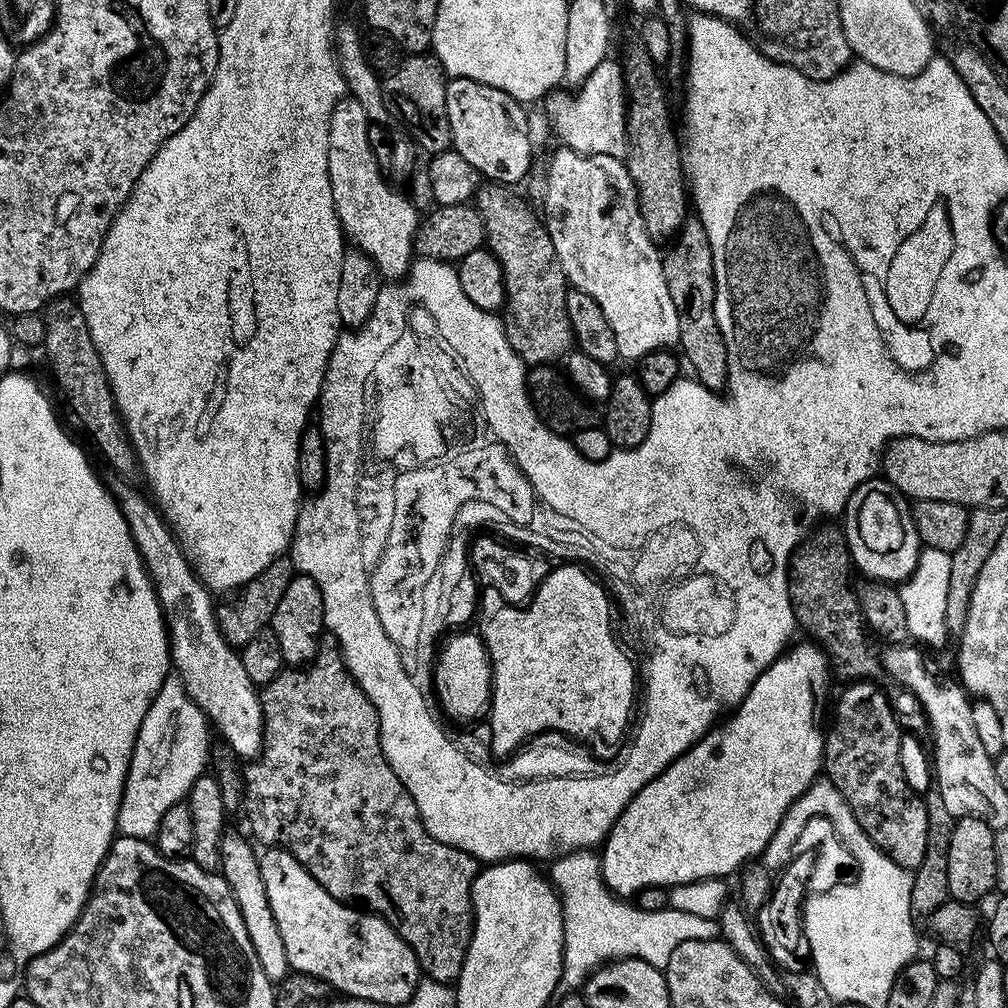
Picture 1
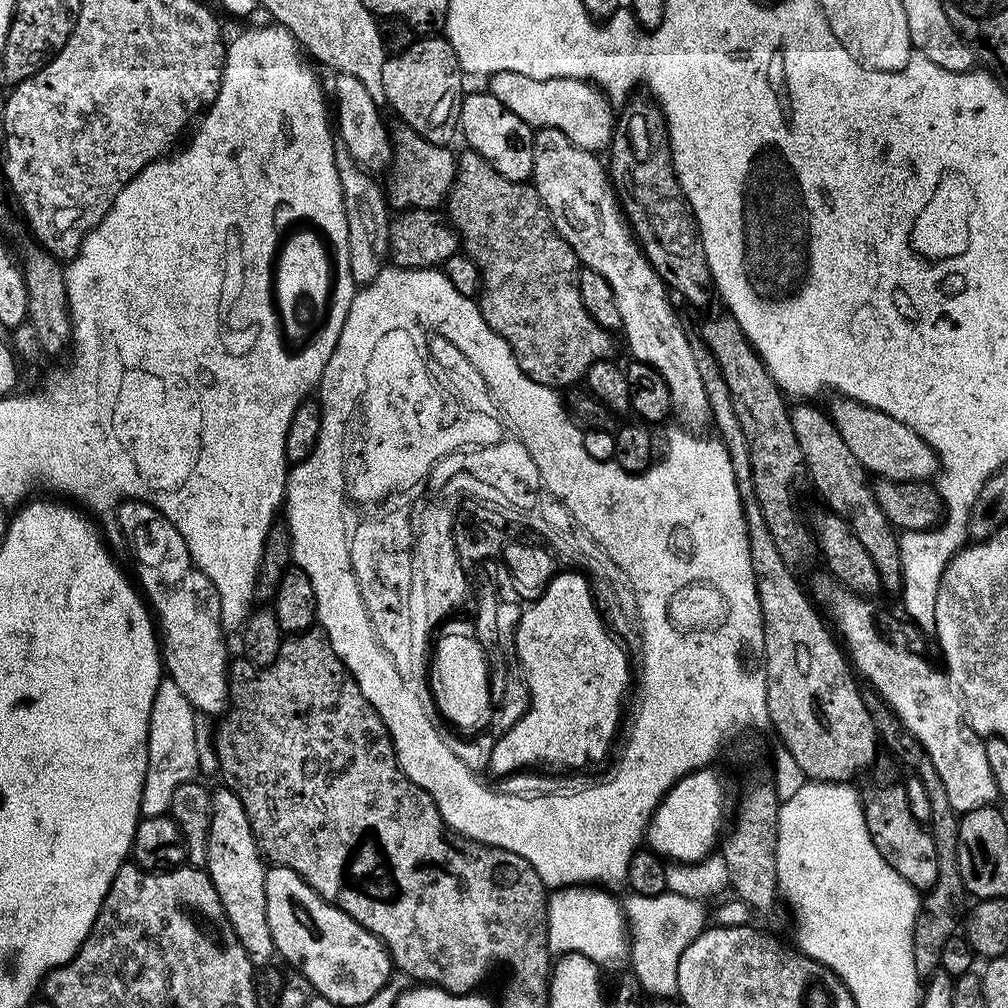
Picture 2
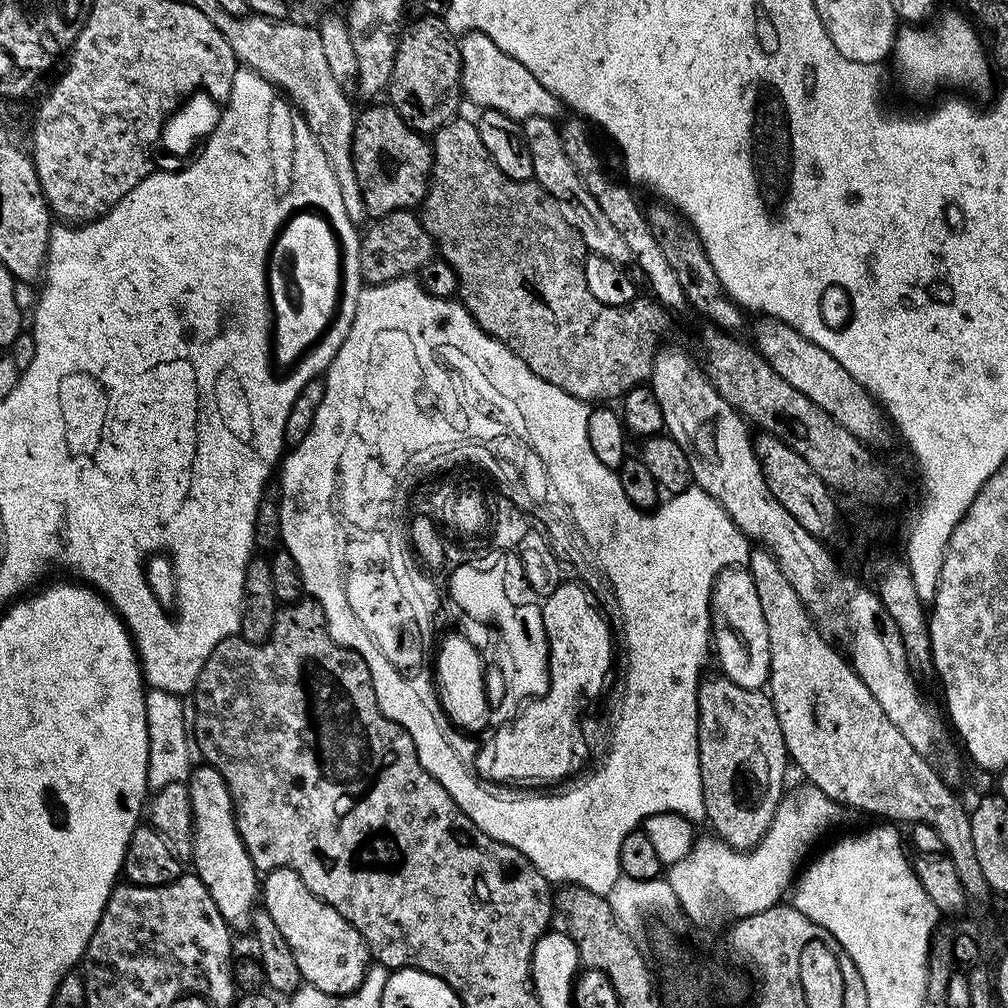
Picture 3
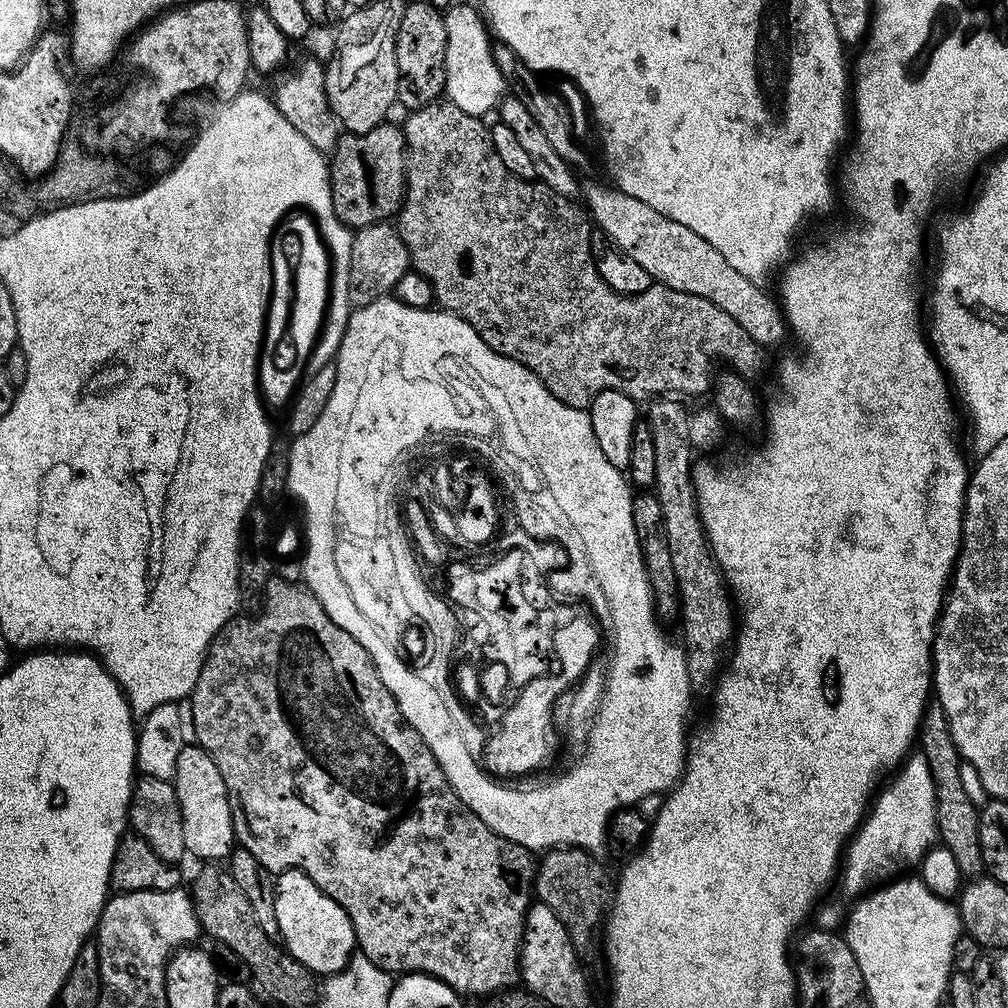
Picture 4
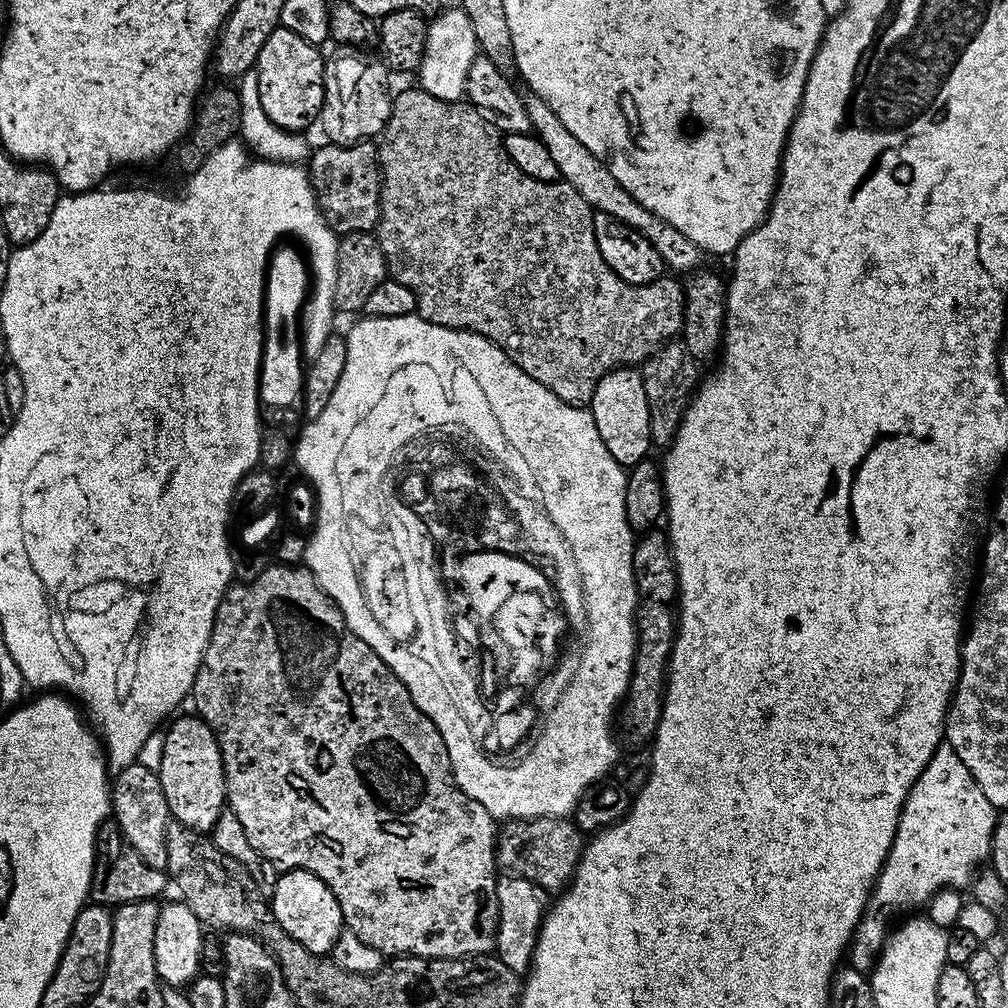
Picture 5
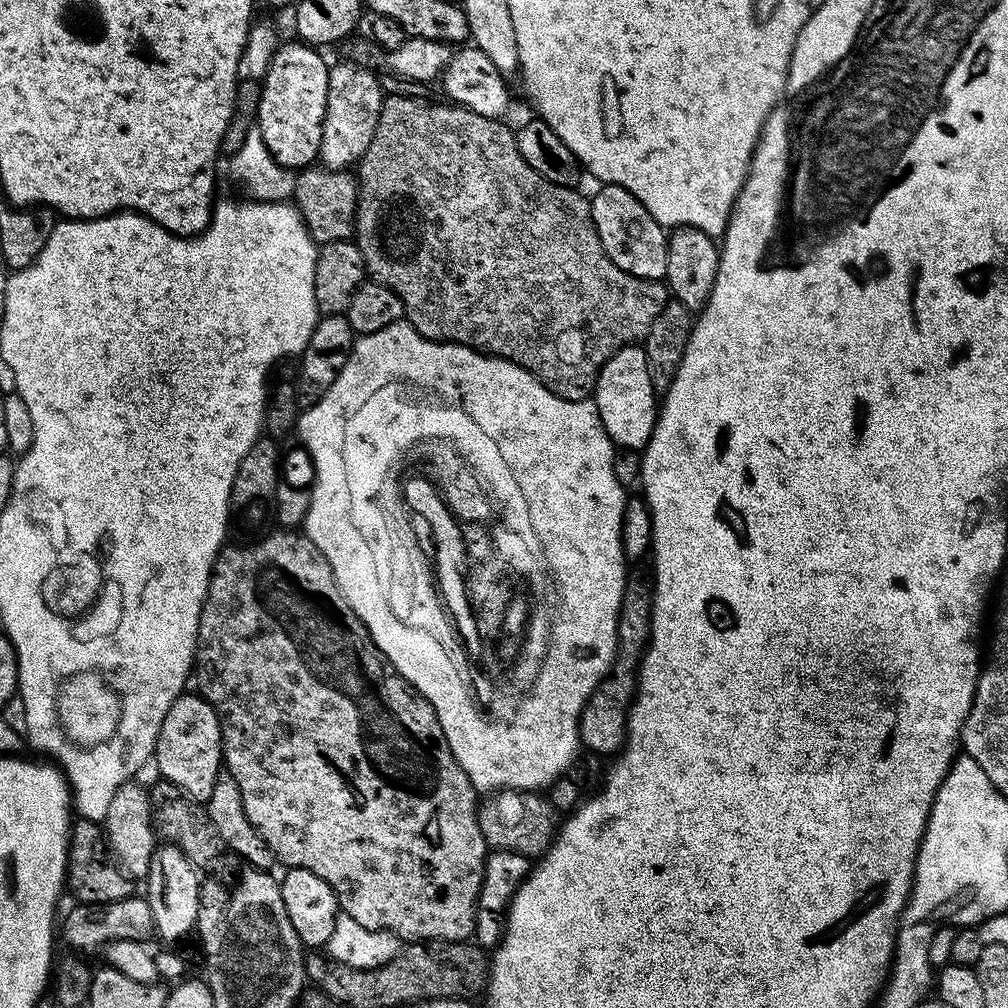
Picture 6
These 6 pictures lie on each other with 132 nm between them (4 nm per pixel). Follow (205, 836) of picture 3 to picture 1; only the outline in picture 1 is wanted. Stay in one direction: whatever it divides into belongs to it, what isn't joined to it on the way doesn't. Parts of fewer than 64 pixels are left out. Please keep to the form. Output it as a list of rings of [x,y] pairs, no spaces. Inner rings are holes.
[[[232,830],[225,831],[220,843],[218,871],[234,894],[234,902],[242,914],[242,926],[246,926],[246,934],[250,934],[250,946],[254,946],[254,954],[258,954],[262,971],[266,974],[266,978],[278,982],[286,978],[290,971],[286,946],[282,946],[282,934],[278,930],[278,922],[274,922],[274,910],[270,910],[270,898],[266,898],[266,882],[262,882],[260,856],[252,849],[253,841],[245,836],[239,836]]]

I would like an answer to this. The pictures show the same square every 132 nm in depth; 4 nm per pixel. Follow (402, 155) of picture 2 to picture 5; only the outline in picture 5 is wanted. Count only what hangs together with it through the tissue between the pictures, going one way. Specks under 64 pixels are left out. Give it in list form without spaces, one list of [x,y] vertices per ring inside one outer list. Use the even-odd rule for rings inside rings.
[[[372,142],[359,144],[321,143],[321,148],[311,153],[306,161],[308,180],[316,195],[316,204],[324,221],[337,234],[346,232],[372,232],[380,221],[380,159],[376,157],[377,145]]]

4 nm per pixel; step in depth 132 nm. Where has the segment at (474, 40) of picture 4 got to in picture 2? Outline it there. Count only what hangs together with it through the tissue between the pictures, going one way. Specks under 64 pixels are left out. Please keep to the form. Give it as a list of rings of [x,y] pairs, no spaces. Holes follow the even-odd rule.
[[[496,72],[487,81],[486,88],[494,98],[498,98],[498,102],[502,102],[502,106],[506,106],[506,110],[518,114],[518,118],[522,118],[522,122],[526,122],[533,130],[553,127],[554,130],[566,134],[566,138],[574,146],[595,154],[603,153],[612,143],[613,105],[601,89],[586,80],[574,78],[539,80],[526,78],[526,74]]]

